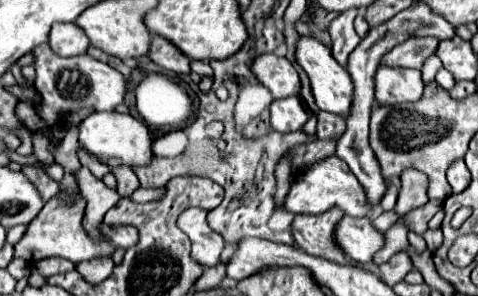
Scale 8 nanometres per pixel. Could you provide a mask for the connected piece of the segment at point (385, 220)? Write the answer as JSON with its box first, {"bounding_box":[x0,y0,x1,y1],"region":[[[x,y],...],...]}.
{"bounding_box":[372,212,398,232],"region":[[[384,212],[382,216],[378,216],[378,218],[372,222],[372,226],[376,226],[376,230],[380,230],[380,232],[386,232],[396,220],[398,220],[398,216],[396,216],[394,212]]]}

